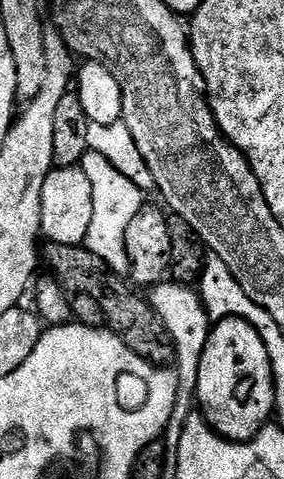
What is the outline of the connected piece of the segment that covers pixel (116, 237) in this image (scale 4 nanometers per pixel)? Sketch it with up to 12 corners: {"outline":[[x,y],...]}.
{"outline":[[98,153],[79,166],[91,187],[84,246],[110,270],[129,268],[127,223],[143,190]]}

